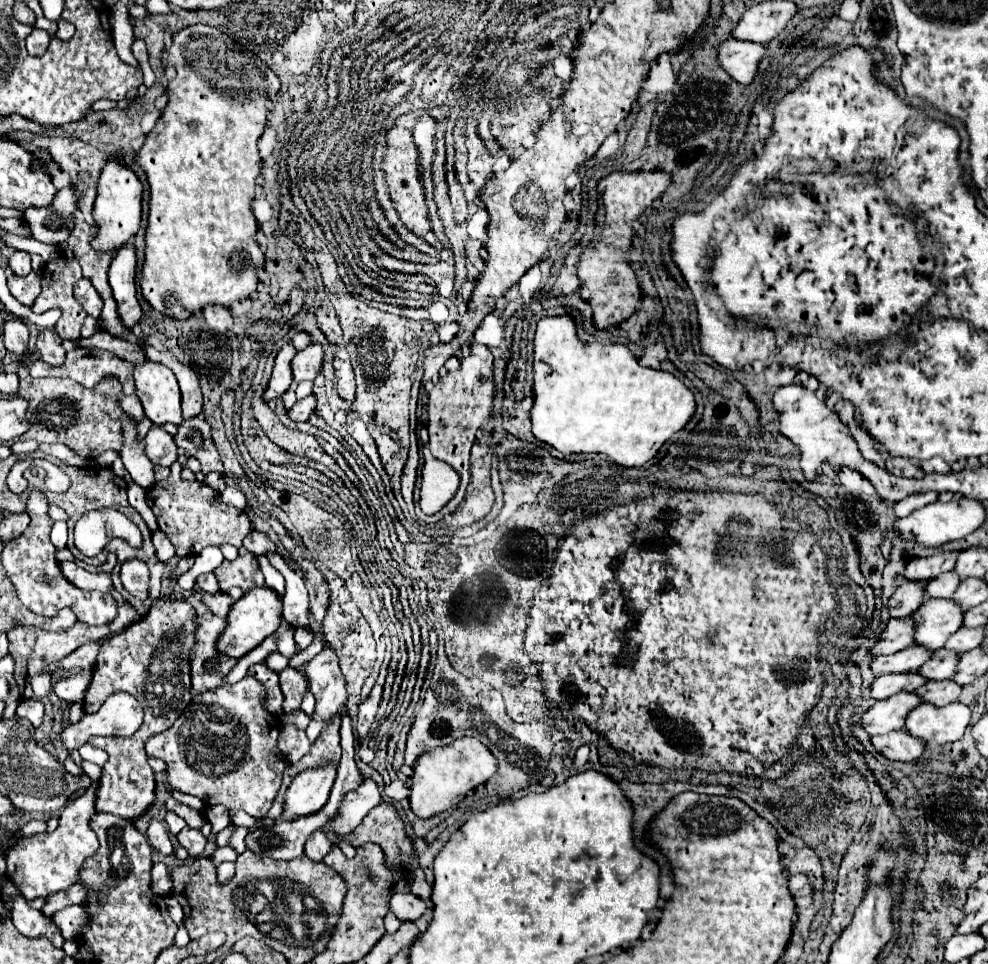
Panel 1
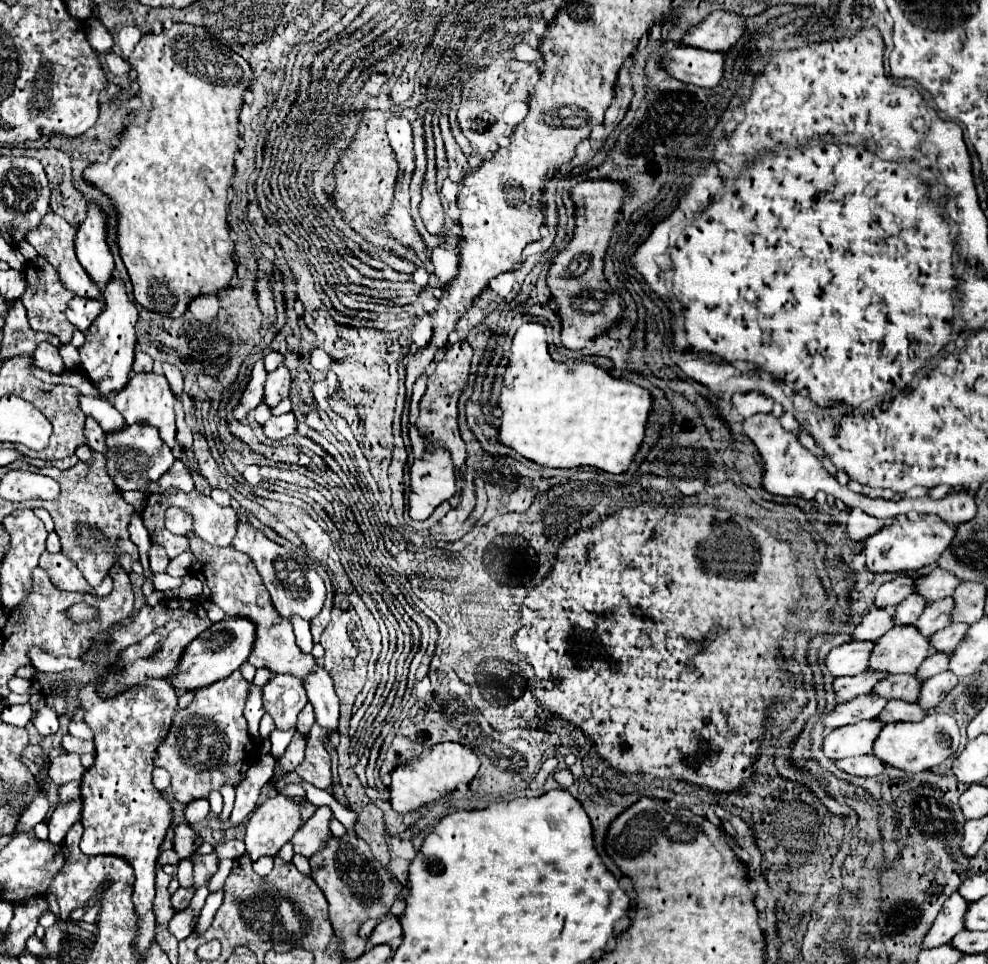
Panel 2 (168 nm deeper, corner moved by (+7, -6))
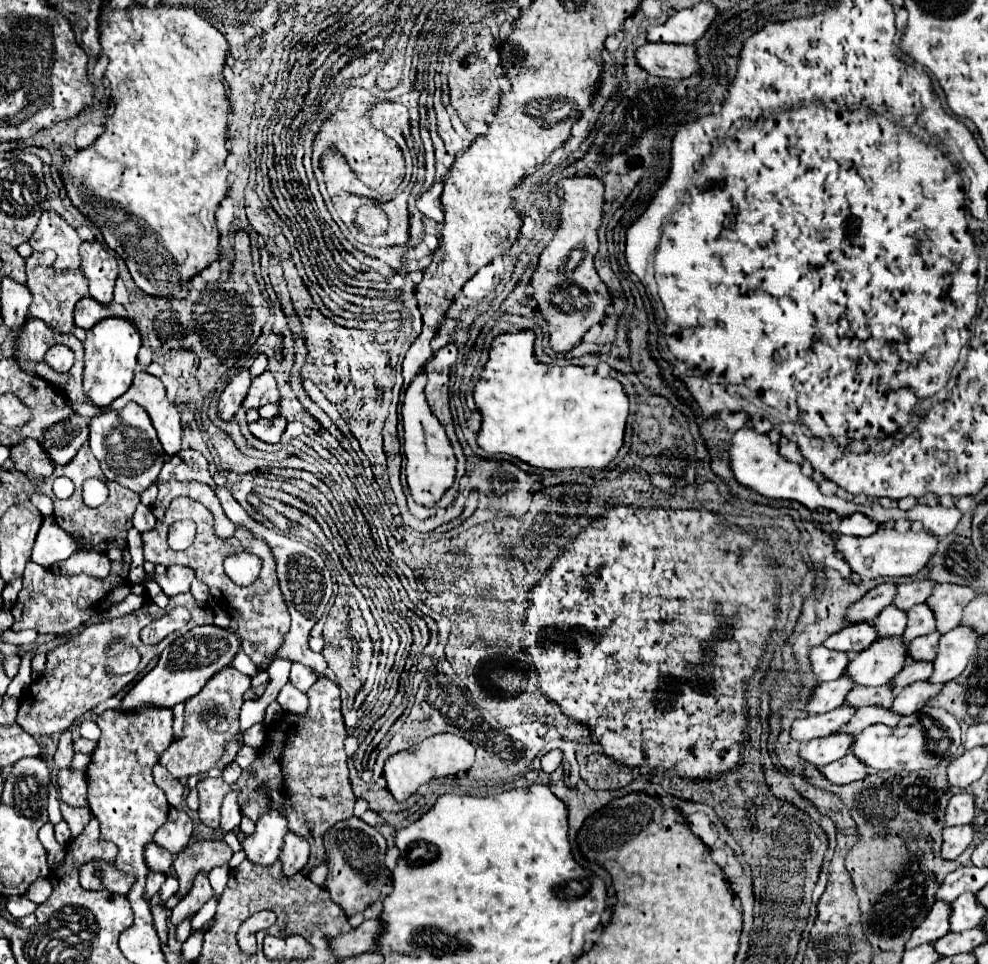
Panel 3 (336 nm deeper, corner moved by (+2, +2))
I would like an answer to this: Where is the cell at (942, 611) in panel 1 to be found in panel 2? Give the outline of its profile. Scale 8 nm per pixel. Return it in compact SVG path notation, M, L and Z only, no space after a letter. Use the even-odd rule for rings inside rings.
M893 626L875 642L867 672L913 674L927 656L929 640L915 626Z

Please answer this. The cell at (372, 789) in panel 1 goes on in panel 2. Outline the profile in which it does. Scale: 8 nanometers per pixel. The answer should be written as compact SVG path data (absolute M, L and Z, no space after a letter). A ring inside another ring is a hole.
M327 806L317 808L313 818L303 822L303 826L299 826L297 834L293 836L293 840L291 840L293 852L301 854L305 858L315 854L325 844L325 840L331 836L331 830L329 830L331 818L333 818L333 812Z

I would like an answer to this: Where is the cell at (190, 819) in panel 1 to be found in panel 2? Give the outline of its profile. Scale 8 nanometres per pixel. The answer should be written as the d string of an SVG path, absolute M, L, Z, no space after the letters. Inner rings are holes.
M181 824L175 828L175 852L179 854L181 860L189 858L201 844L203 844L203 840L199 836L195 836L195 832L189 826Z

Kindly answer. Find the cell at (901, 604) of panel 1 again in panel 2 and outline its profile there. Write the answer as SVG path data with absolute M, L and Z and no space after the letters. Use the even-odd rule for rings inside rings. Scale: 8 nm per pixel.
M873 608L855 626L855 630L849 634L849 638L851 638L851 642L863 642L863 640L875 642L877 638L881 638L883 634L887 634L893 626L895 624L893 624L893 616L891 616L889 608L885 608L885 610Z

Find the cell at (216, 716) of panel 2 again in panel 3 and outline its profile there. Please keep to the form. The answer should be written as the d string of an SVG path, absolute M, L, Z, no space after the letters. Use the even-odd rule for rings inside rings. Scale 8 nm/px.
M226 668L214 674L210 682L202 688L202 694L196 694L186 702L186 720L182 738L172 742L172 746L160 756L160 764L180 782L188 776L206 772L218 764L226 744L236 738L240 730L240 706L244 704L244 692L250 688L252 678L238 672L236 668Z

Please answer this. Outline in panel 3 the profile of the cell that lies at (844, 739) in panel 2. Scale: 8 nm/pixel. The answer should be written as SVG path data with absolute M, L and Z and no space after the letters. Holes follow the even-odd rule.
M836 732L836 734L830 734L826 738L814 738L808 744L804 744L800 748L800 756L804 760L808 760L810 764L820 768L824 764L830 764L830 762L846 756L850 752L852 744L854 744L852 734Z

